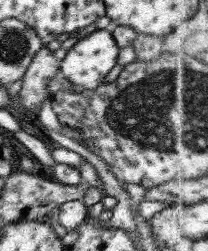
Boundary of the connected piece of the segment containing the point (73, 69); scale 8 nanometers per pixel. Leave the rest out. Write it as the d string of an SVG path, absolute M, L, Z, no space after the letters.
M109 28L95 29L82 37L59 61L58 68L63 73L63 78L76 85L80 90L91 90L103 83L103 78L113 66L117 58L118 46L110 35Z

